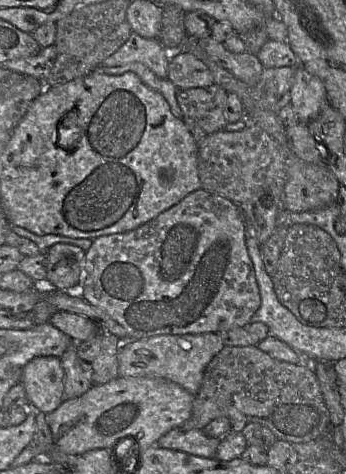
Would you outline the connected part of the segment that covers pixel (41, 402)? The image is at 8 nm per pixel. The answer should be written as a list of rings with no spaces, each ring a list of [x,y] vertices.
[[[41,356],[24,368],[23,383],[30,405],[36,412],[49,414],[64,401],[65,372],[59,357]]]

